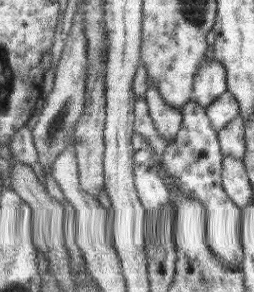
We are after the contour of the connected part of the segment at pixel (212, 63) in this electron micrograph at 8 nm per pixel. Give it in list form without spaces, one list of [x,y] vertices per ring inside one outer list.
[[[216,57],[208,60],[201,67],[200,76],[197,77],[197,100],[203,106],[209,107],[229,91],[229,71],[224,62],[216,60]]]

